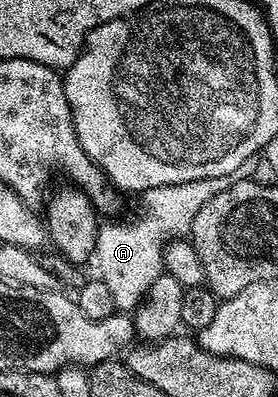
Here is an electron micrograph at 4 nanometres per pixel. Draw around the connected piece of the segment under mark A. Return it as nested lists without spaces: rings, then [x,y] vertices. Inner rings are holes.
[[[258,156],[244,158],[244,162],[240,162],[240,166],[236,166],[236,170],[232,170],[230,176],[200,178],[192,182],[150,188],[147,192],[141,193],[143,216],[139,220],[134,220],[131,224],[103,223],[99,227],[93,263],[98,264],[97,279],[102,280],[104,286],[108,286],[117,311],[133,313],[152,282],[156,282],[156,278],[164,274],[162,263],[164,241],[189,233],[190,224],[196,218],[200,206],[204,206],[204,202],[228,190],[228,186],[232,186],[236,180],[251,179],[258,159]]]

